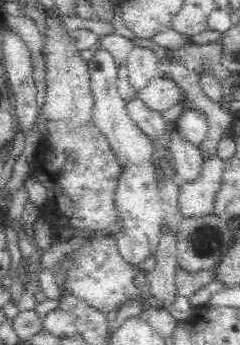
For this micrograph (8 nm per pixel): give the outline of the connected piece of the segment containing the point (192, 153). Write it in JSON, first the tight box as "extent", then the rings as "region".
{"extent":[168,126,204,185],"region":[[[174,126],[168,131],[168,149],[176,169],[175,182],[181,185],[197,180],[204,160],[200,157],[198,147],[191,144]]]}

